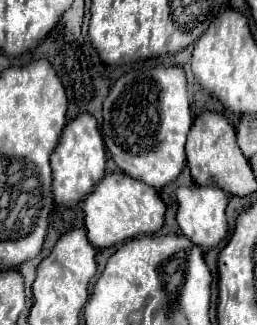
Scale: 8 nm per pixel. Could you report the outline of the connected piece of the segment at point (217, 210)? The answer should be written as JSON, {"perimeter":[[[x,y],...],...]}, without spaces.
{"perimeter":[[[215,183],[209,185],[191,185],[191,187],[179,187],[177,189],[177,225],[181,233],[191,239],[191,243],[211,249],[219,245],[227,235],[227,219],[225,219],[225,207],[229,203],[229,195],[219,189]]]}

